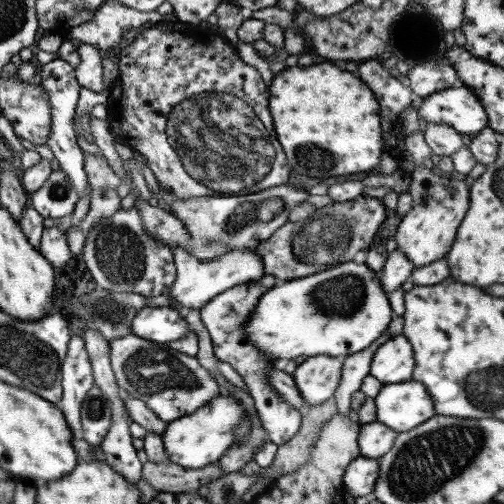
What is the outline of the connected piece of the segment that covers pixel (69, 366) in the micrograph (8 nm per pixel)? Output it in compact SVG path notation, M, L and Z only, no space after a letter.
M71 333L68 350L61 368L63 397L58 402L73 436L82 440L80 409L86 393L94 388L92 365L80 334Z

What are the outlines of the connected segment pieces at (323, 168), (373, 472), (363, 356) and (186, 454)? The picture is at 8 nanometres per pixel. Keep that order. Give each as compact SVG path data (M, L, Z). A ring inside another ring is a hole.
M324 59L324 60L317 61L316 64L314 64L314 66L296 65L295 67L290 67L287 69L284 68L284 70L278 73L278 75L273 76L272 84L269 87L270 100L268 100L268 102L270 102L270 112L272 112L272 116L274 116L274 128L276 128L276 134L278 134L278 140L280 140L280 144L282 144L282 148L284 148L284 152L286 152L286 156L288 156L288 164L290 164L290 166L294 168L294 173L298 172L298 176L295 177L296 181L300 183L303 182L305 191L309 191L313 186L319 185L320 183L325 184L324 183L325 179L330 178L330 176L331 177L337 176L337 182L338 182L338 176L351 175L354 174L354 172L370 172L372 168L376 168L376 166L380 164L380 156L384 154L384 146L382 146L382 144L384 144L384 142L382 142L382 128L380 128L380 116L378 116L378 108L380 108L380 106L378 106L378 100L374 98L374 94L370 92L370 88L366 88L366 84L364 84L364 82L360 80L360 77L357 74L351 73L350 71L342 71L341 68L336 65L335 62L331 62L329 60Z
M355 458L344 471L343 486L354 498L368 497L376 486L379 475L379 459Z
M389 335L382 336L376 340L376 344L346 357L340 383L338 383L338 389L336 389L334 397L339 414L348 415L351 410L352 396L360 391L364 377L370 375L371 365L369 360L372 360L377 346L390 339L391 336Z
M216 396L209 403L198 408L190 415L182 416L167 423L161 439L170 462L184 468L202 468L218 462L219 458L232 446L235 432L243 421L243 403L234 396Z

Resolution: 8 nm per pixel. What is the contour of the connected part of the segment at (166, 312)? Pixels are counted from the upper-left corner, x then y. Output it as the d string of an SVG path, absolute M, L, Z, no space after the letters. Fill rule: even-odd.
M170 307L142 308L138 314L136 314L136 318L132 320L131 330L136 336L157 343L170 343L173 340L180 340L180 338L184 338L184 336L187 336L186 334L190 331L195 333L195 331L190 328L185 318Z

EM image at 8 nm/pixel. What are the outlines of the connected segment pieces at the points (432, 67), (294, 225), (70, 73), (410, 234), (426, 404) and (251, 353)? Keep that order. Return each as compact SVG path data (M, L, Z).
M426 62L422 66L414 66L409 70L410 88L414 94L423 99L435 92L459 84L456 70L451 66Z
M356 194L346 201L321 207L299 222L286 220L268 240L259 241L253 251L262 258L265 275L282 281L304 278L353 261L357 252L368 250L388 214L382 200Z
M60 58L50 61L47 65L42 65L38 70L42 76L41 86L45 89L48 97L48 104L50 105L51 116L51 131L48 135L49 140L45 142L55 156L55 166L64 171L72 184L78 191L79 198L86 190L87 174L84 170L84 154L80 146L76 143L76 127L75 119L76 103L78 102L78 95L80 92L81 84L77 81L75 75L75 68L73 68L67 61Z
M421 166L413 171L408 192L412 195L412 207L397 227L396 244L404 252L404 256L418 268L428 266L450 252L456 240L458 226L470 206L470 183Z
M414 380L384 385L375 400L376 421L401 433L420 426L435 415L435 406L426 388Z
M256 281L238 284L229 290L224 290L218 296L214 296L199 311L202 323L204 323L211 336L213 350L217 360L228 362L240 374L242 380L250 390L249 394L255 400L258 416L267 432L267 440L280 446L288 442L298 432L303 415L299 410L296 410L291 404L288 404L278 396L276 390L268 382L271 370L275 367L281 367L282 364L271 359L263 350L258 350L255 344L246 338L244 330L244 323L248 321L250 313L256 309L259 298L267 290L266 287L260 286Z

